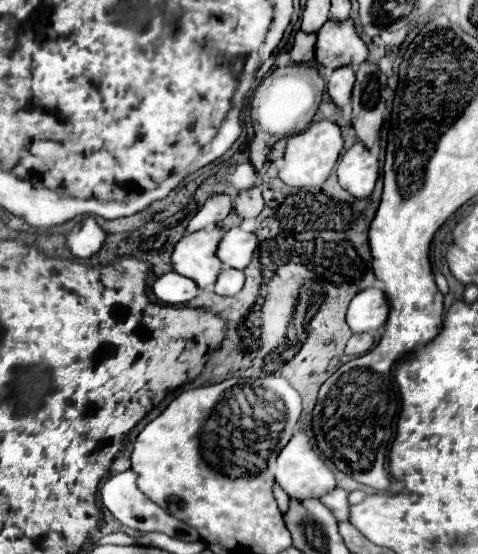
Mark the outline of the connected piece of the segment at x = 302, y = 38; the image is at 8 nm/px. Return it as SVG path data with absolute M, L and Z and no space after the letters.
M296 33L294 45L290 49L290 59L294 63L308 63L314 59L314 45L316 45L316 35L314 33Z

